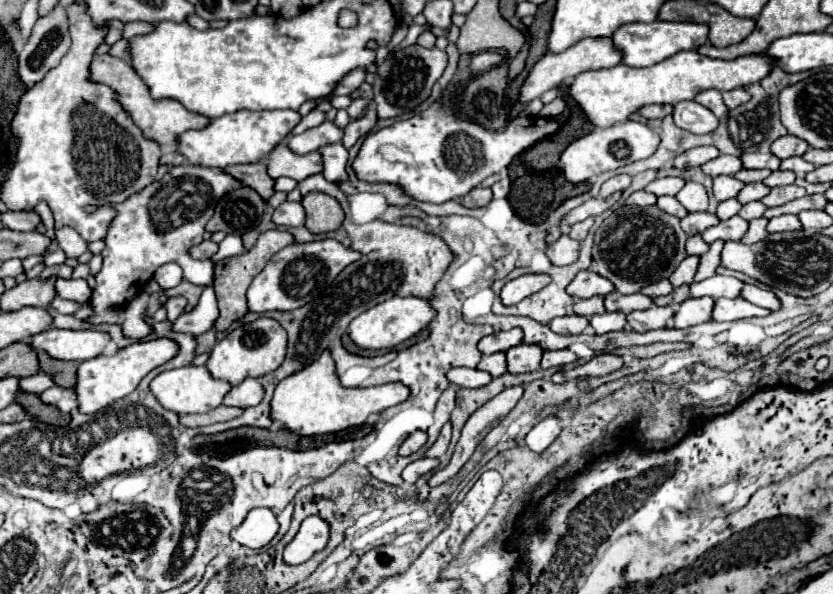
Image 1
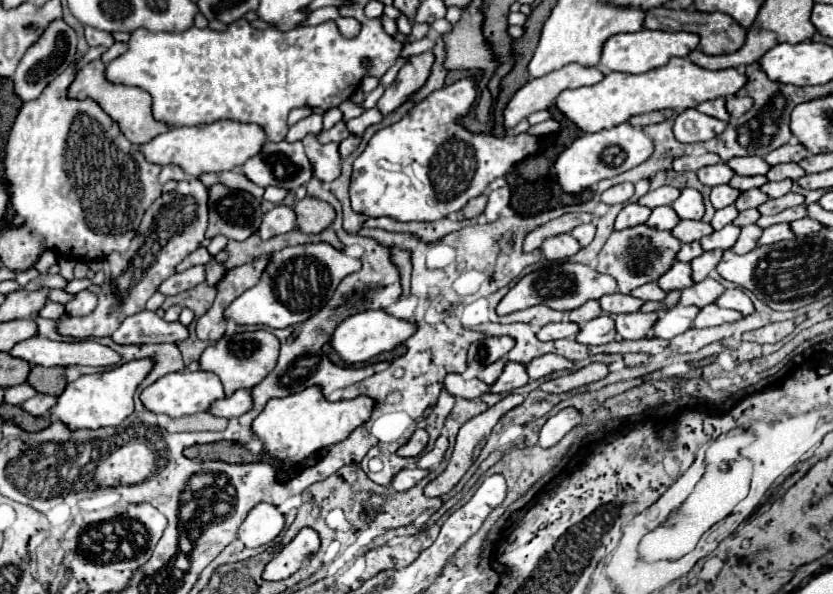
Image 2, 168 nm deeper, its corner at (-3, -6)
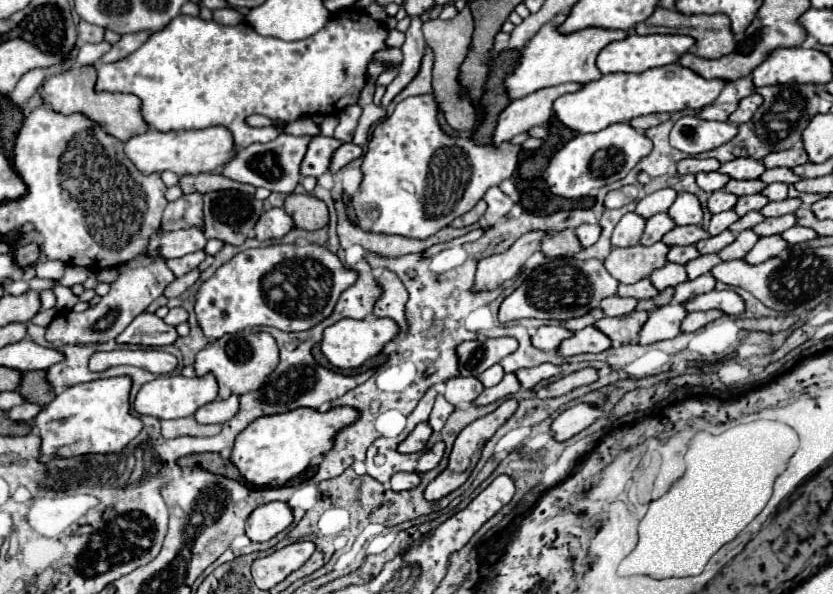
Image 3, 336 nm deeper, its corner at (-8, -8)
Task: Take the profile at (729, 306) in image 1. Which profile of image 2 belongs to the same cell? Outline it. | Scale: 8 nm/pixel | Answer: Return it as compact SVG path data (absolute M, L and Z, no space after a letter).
M711 303L711 305L699 309L699 315L695 317L693 327L715 327L715 325L731 323L731 321L737 321L737 319L741 319L741 315L737 311L721 309L715 303Z

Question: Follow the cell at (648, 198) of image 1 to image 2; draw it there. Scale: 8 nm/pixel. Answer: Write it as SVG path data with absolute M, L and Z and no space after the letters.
M627 203L623 207L623 211L617 215L613 229L621 231L621 229L627 229L627 227L641 225L641 223L645 223L649 219L649 215L651 215L649 207L643 207L643 205L637 205L637 203Z

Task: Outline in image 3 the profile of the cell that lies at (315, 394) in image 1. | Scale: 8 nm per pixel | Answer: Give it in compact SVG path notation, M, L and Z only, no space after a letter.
M298 407L286 413L258 417L236 437L230 461L240 469L240 475L248 483L260 487L282 487L304 473L314 457L328 453L334 447L340 429L352 425L358 417L360 413L354 407L334 407L326 413L310 407Z

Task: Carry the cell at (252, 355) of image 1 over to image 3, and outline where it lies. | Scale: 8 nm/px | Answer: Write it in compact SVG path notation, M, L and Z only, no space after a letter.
M236 333L236 335L224 335L218 341L214 341L210 347L202 349L196 355L196 375L214 373L220 385L220 399L228 399L230 395L244 395L248 391L256 391L264 379L276 369L280 363L280 353L276 339L270 333Z

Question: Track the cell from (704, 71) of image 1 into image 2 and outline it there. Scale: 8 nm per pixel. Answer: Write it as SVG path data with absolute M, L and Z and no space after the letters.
M675 57L667 65L651 69L641 75L607 73L599 83L595 83L591 87L563 91L557 97L555 107L569 121L573 121L581 131L595 133L595 131L625 123L625 121L629 121L629 117L639 115L639 113L661 111L661 109L673 109L673 111L681 113L685 109L697 107L703 101L735 95L745 83L747 83L747 77L743 73L739 73L737 69L709 71L709 69L697 67L687 57Z

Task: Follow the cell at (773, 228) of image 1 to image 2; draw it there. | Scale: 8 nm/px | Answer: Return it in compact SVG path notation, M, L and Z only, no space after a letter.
M779 223L779 225L771 225L763 231L761 239L759 239L759 245L771 245L771 243L777 243L777 241L785 241L785 239L793 239L793 231L789 229L787 223Z

